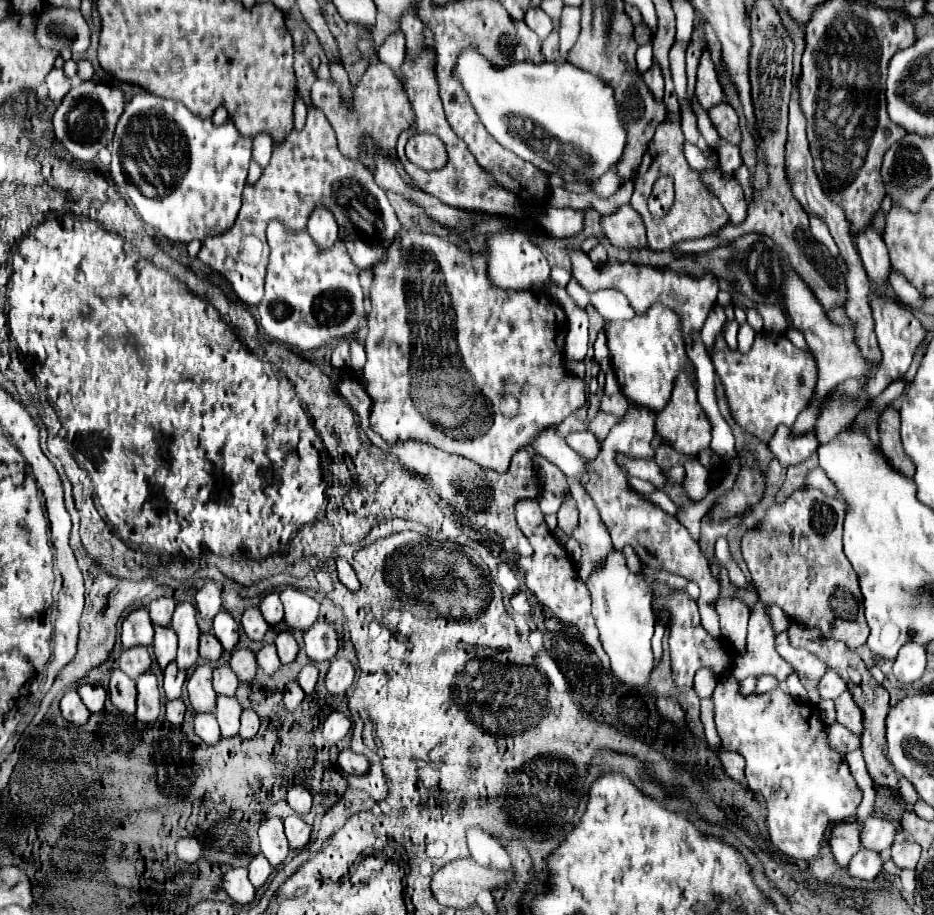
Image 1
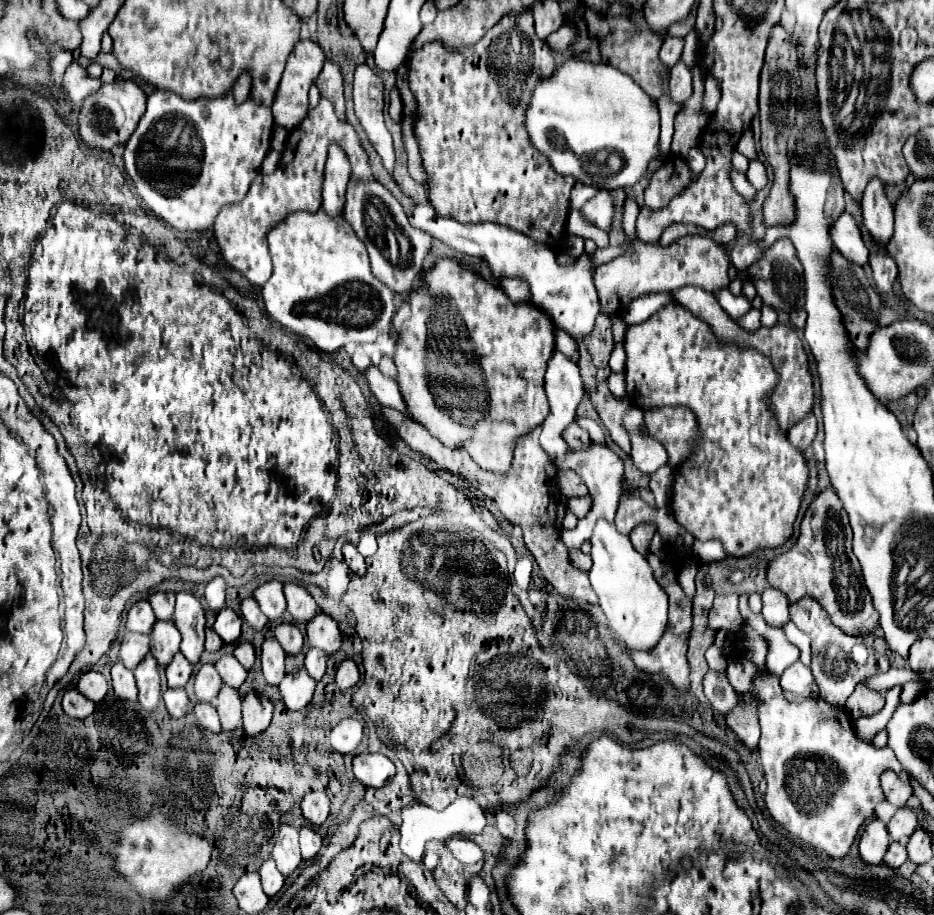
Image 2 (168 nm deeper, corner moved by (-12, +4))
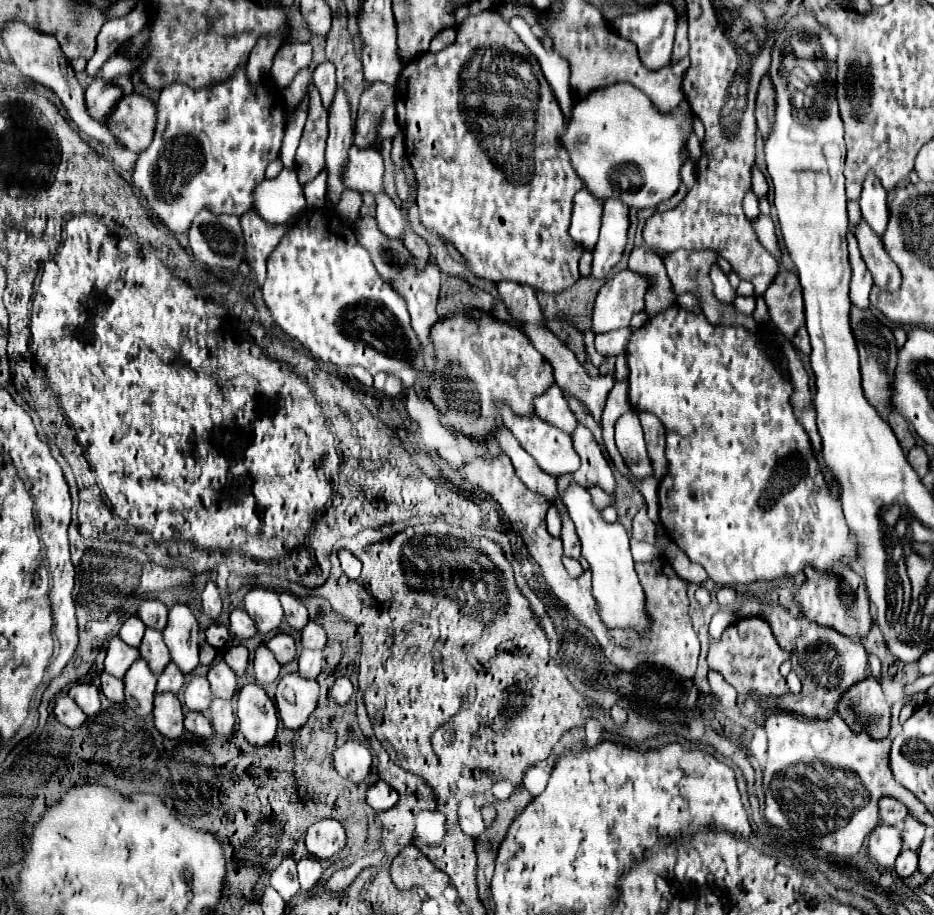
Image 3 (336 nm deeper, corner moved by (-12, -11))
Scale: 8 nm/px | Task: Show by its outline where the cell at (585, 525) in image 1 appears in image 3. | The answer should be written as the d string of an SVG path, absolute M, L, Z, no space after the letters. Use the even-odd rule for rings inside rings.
M578 423L576 431L570 435L576 453L582 459L582 465L576 473L572 475L562 475L558 477L558 493L562 495L562 491L570 485L570 481L584 485L584 487L592 487L598 485L608 493L614 493L614 475L612 475L612 465L608 463L608 459L604 457L600 445L596 443L592 431L588 427L584 427L582 423Z

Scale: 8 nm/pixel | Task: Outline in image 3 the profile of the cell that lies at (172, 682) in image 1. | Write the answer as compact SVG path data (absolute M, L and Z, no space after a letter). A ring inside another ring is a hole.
M168 663L168 667L166 667L166 669L160 673L160 677L158 677L156 691L158 691L158 693L164 693L164 691L180 693L182 687L184 687L184 675L182 675L182 671L180 671L174 663Z

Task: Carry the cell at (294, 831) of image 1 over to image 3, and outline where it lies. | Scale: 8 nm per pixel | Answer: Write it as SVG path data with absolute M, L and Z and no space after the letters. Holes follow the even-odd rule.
M302 859L298 861L298 877L302 891L310 891L322 877L324 869L316 859Z

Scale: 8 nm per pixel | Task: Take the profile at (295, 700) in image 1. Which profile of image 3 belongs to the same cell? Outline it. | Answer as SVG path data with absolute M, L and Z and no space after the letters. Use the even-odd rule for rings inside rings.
M288 673L276 689L276 707L286 729L300 729L316 709L318 683L298 673Z

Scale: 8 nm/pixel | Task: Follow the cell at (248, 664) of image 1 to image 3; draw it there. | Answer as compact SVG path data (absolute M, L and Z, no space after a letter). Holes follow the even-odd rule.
M238 643L238 645L228 645L224 651L224 661L232 667L232 671L240 677L248 665L248 649Z

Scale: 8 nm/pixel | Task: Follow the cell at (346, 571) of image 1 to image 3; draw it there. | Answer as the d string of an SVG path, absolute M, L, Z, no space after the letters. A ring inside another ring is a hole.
M338 549L338 559L340 559L340 565L342 565L342 571L350 579L358 579L358 575L362 571L362 563L348 549Z

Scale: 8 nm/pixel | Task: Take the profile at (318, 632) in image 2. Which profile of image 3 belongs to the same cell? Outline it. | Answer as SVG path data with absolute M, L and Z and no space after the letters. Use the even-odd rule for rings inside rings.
M308 621L308 625L302 631L302 647L324 649L324 645L326 645L326 633L324 633L324 629L318 623Z

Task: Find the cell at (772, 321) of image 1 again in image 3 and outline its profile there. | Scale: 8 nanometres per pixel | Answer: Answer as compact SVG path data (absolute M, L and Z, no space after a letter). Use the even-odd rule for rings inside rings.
M804 327L796 333L796 337L792 339L792 343L794 343L794 347L800 351L800 353L804 353L804 355L810 355L810 343L808 343L808 333L804 331Z

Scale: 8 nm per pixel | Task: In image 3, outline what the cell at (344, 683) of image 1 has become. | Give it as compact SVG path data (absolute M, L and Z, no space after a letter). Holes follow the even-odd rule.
M348 677L336 679L336 683L334 683L334 687L332 687L332 697L334 697L334 701L340 703L340 705L348 703L348 699L352 697L352 683L350 683Z

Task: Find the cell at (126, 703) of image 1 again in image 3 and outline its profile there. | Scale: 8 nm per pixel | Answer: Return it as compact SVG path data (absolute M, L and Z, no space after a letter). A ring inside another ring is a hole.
M102 671L100 683L102 683L102 693L112 703L124 703L124 683L122 683L122 679L116 679L114 675L108 675L106 671Z

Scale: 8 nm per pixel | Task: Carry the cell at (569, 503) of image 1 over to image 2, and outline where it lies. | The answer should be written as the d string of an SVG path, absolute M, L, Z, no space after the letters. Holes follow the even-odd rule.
M572 470L558 472L558 488L560 493L566 496L582 497L588 495L588 489L584 486L582 478Z

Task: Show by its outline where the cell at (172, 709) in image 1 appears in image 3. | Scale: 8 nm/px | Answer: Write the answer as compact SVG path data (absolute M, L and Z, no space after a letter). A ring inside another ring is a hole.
M156 693L152 715L154 715L154 725L160 731L160 735L164 735L168 739L178 739L184 733L182 705L176 695Z

